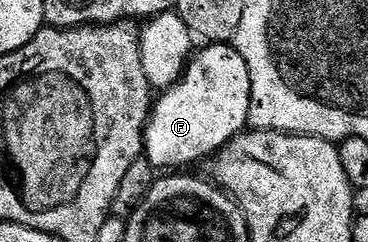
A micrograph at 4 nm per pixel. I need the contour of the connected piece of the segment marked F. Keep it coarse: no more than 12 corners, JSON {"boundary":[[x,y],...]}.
{"boundary":[[209,43],[156,98],[154,170],[204,162],[249,125],[251,75]]}

